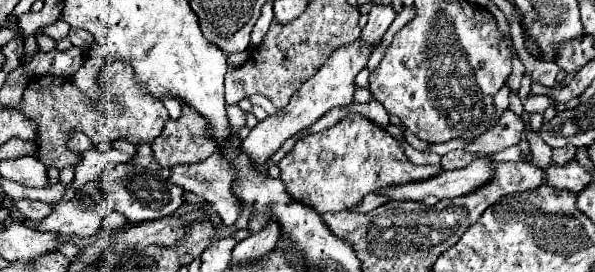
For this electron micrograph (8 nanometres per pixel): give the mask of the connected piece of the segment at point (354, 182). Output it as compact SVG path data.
M350 115L340 123L332 125L314 135L306 135L296 141L292 151L278 163L280 179L292 199L316 209L320 215L328 211L342 211L362 201L366 193L376 191L384 185L410 183L436 175L440 165L418 167L412 165L402 145L382 127L374 125L362 115Z

